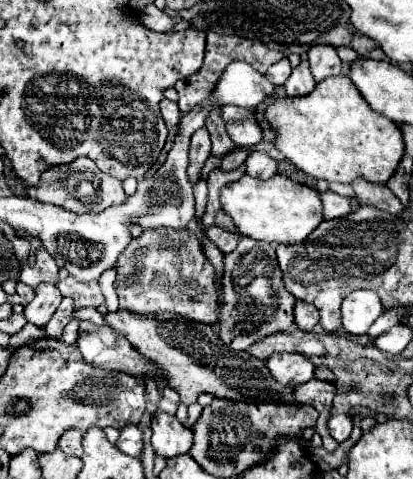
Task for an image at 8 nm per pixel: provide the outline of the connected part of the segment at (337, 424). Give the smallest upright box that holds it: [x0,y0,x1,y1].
[329,415,353,443]

